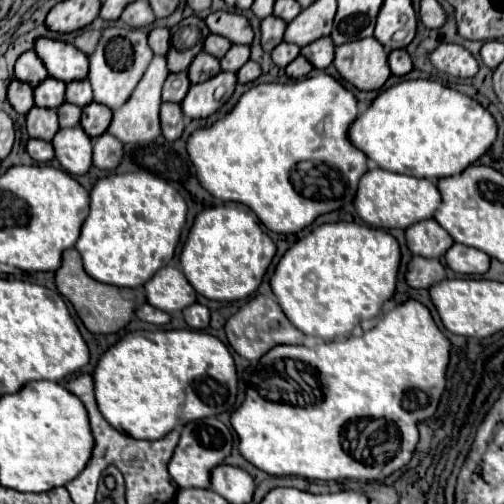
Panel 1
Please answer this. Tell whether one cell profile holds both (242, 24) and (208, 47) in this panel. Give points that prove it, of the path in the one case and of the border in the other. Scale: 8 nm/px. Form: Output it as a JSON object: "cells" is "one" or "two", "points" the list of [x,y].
{"cells":"two","points":[[211,34],[226,37],[227,39],[229,39],[229,41],[231,41],[232,44]]}

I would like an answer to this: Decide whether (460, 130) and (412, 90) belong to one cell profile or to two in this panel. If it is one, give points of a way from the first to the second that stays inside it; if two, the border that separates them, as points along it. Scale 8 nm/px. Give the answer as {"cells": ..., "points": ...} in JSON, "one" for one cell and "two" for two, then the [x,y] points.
{"cells":"one","points":[[463,128]]}

